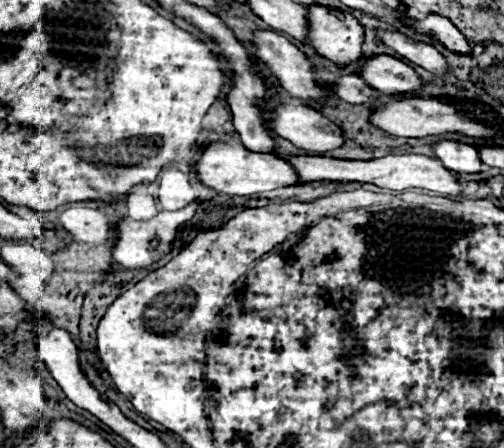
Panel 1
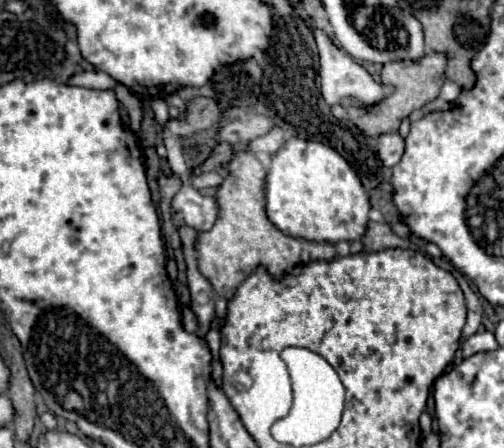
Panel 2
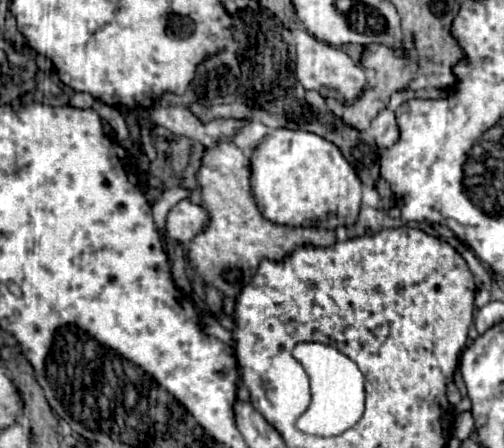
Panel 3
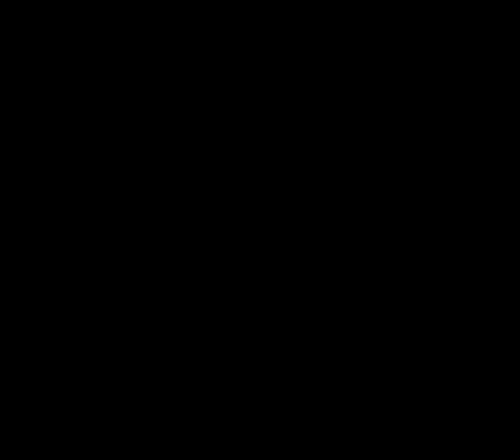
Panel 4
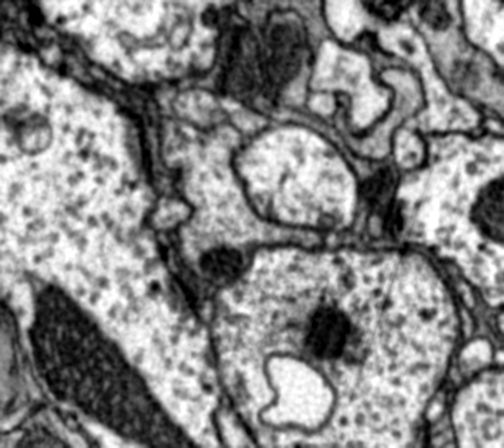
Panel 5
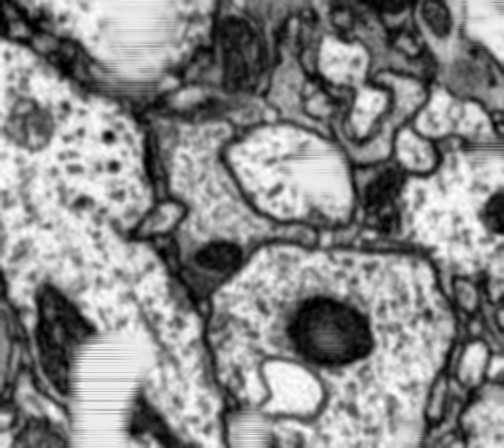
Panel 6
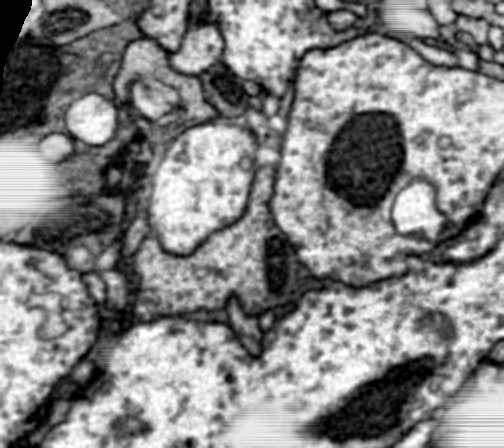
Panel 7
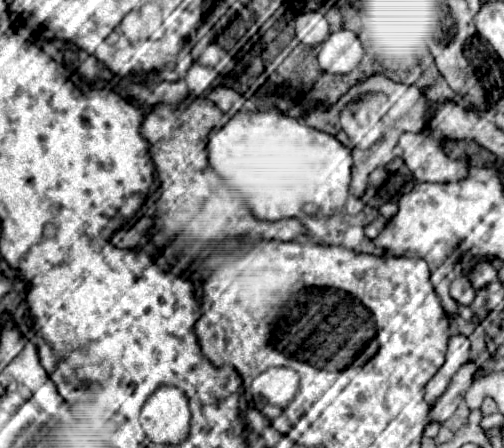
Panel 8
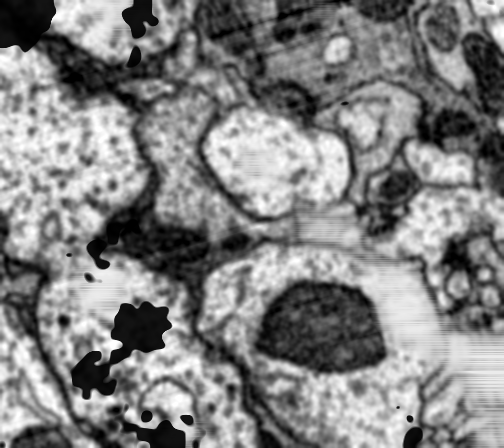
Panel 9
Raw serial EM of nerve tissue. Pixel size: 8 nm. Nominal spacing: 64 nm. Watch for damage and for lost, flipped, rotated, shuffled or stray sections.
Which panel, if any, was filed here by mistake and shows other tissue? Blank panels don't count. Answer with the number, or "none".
1

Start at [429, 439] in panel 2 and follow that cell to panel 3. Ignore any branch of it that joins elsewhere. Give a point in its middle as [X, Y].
[465, 427]

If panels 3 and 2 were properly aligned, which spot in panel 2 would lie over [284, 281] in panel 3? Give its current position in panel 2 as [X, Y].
[276, 285]

